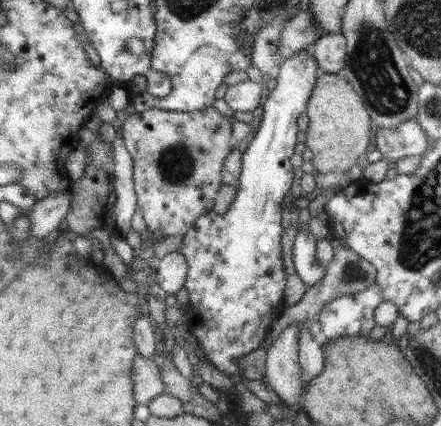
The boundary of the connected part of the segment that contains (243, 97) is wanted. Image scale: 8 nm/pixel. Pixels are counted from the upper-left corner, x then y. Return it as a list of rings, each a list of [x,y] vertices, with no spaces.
[[[251,80],[239,82],[227,87],[225,101],[228,107],[236,111],[254,111],[260,108],[265,97],[264,83]]]

